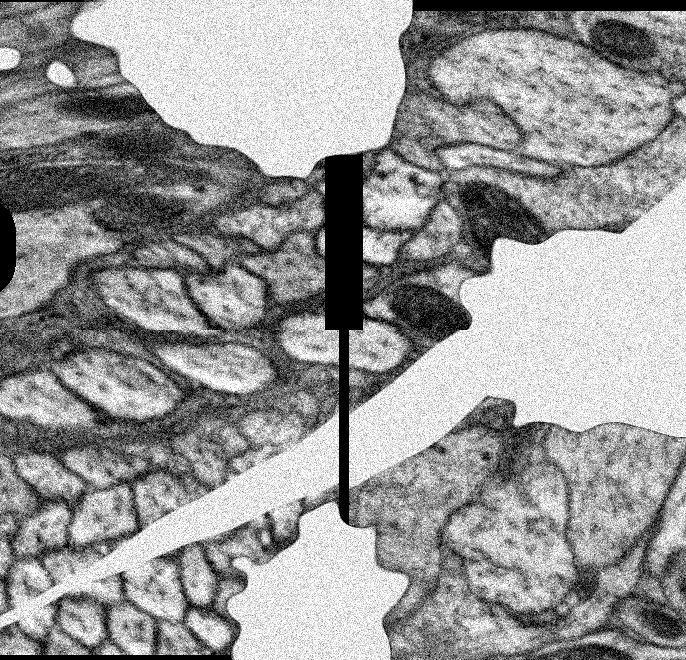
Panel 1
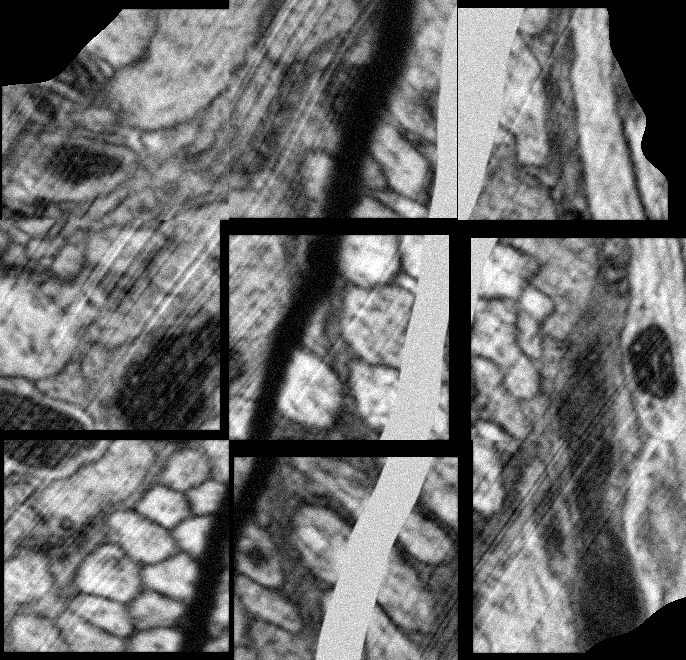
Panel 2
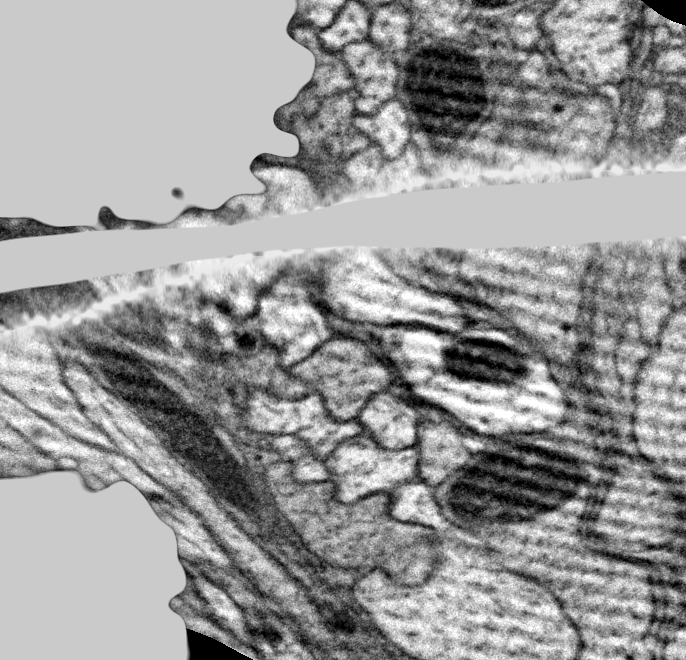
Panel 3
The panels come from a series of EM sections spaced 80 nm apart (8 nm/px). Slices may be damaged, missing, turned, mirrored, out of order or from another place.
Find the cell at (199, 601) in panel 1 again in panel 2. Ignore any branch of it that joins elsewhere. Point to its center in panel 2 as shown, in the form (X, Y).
(211, 498)

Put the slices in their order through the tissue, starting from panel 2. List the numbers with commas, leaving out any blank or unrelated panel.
2, 3, 1

